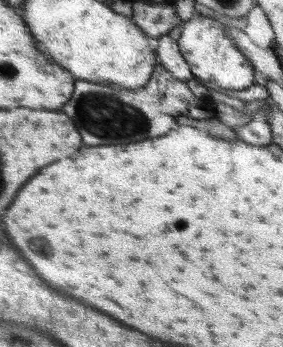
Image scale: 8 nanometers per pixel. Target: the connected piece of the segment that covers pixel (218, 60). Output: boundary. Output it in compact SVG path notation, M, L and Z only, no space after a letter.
M193 16L182 25L181 36L176 41L195 78L213 82L219 88L231 90L243 90L255 84L253 82L256 74L254 65L247 60L245 53L237 47L237 44L234 44L234 40L226 35L227 26L207 16Z

